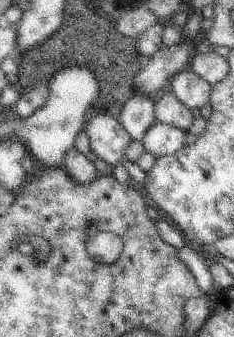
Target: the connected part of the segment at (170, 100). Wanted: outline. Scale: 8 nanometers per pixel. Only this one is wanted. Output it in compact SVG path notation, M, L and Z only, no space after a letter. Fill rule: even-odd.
M168 90L155 98L154 113L157 121L176 126L186 132L197 115L181 104L177 97Z

